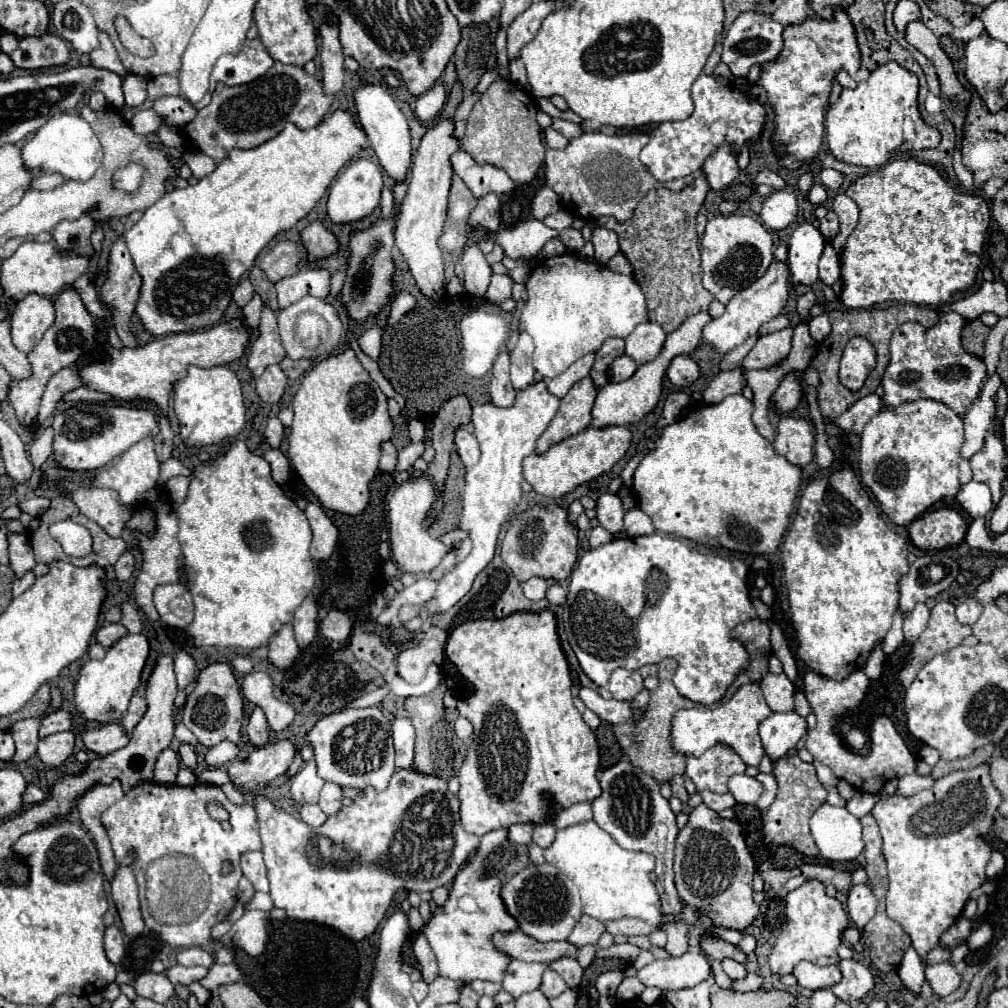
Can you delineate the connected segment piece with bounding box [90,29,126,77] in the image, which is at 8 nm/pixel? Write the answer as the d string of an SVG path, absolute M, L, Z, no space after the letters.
M98 29L98 39L100 39L100 45L98 49L94 49L90 53L90 61L92 65L98 65L98 67L104 67L104 69L110 69L114 73L122 73L126 77L126 69L122 67L122 61L108 37L108 33L104 33L102 29Z

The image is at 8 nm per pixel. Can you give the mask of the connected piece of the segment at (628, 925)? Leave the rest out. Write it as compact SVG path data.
M618 919L618 921L608 921L604 923L606 931L612 935L650 935L652 931L658 931L658 927L648 925L646 921L638 921L638 919Z

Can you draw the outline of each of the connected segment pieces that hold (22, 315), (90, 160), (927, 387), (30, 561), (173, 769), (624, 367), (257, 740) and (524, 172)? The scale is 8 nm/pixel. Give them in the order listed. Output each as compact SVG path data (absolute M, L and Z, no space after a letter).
M38 293L26 295L16 303L12 313L12 341L14 345L30 353L30 349L42 339L44 331L54 323L56 311L48 297Z
M60 113L58 117L50 117L46 125L36 131L36 137L22 145L22 159L32 171L56 171L66 179L86 181L96 173L98 165L102 165L102 145L88 121L74 113Z
M948 311L940 315L940 323L934 327L904 323L894 329L890 339L890 363L882 375L886 407L896 407L916 399L936 399L948 405L952 411L964 413L966 407L978 399L986 379L986 365L980 357L964 351L964 323L966 321L962 315Z
M8 533L8 551L10 551L10 567L14 569L16 577L22 577L36 565L28 533Z
M168 747L158 755L156 769L154 769L154 781L164 783L164 785L174 785L178 769L180 769L180 755Z
M628 355L618 357L618 359L610 365L610 381L618 383L618 381L624 381L624 379L632 377L634 371L636 371L636 367L638 367L638 365L636 365L636 361L634 361L632 357L628 357Z
M254 709L252 715L250 715L250 721L246 725L246 733L248 733L248 739L250 739L250 745L260 749L268 743L268 725L266 725L266 717L262 713L262 709Z
M502 79L490 85L482 93L482 97L474 103L472 113L468 117L466 135L462 139L462 149L470 153L478 163L492 163L504 169L512 181L530 183L544 163L546 147L540 143L540 125L536 121L538 105L536 99L514 87L510 81Z

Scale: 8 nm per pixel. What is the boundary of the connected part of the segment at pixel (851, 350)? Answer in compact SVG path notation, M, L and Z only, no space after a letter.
M852 337L844 349L840 363L840 381L852 393L860 391L868 373L876 365L876 353L866 337Z

